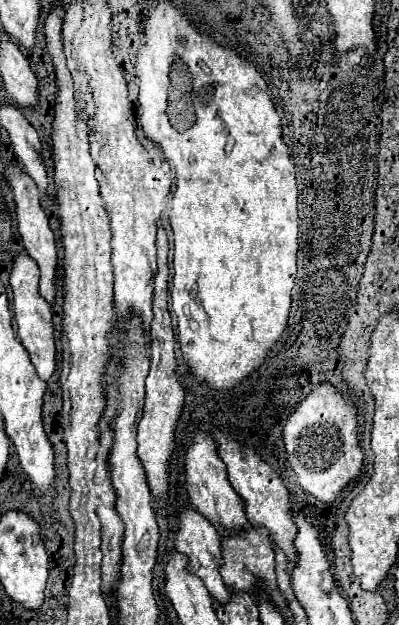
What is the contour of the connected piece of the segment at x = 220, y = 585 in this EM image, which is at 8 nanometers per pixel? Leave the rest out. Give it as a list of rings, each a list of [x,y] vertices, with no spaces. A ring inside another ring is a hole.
[[[190,505],[182,507],[180,513],[176,515],[176,519],[178,519],[178,531],[176,531],[176,539],[174,539],[176,551],[188,555],[188,559],[190,559],[188,569],[204,581],[204,585],[210,591],[210,595],[218,603],[226,603],[230,599],[230,595],[228,595],[228,589],[226,589],[226,585],[224,585],[224,581],[220,577],[220,571],[218,571],[220,565],[222,565],[222,551],[220,551],[220,533],[218,533],[218,529],[204,515],[200,515],[196,509],[192,509]]]

